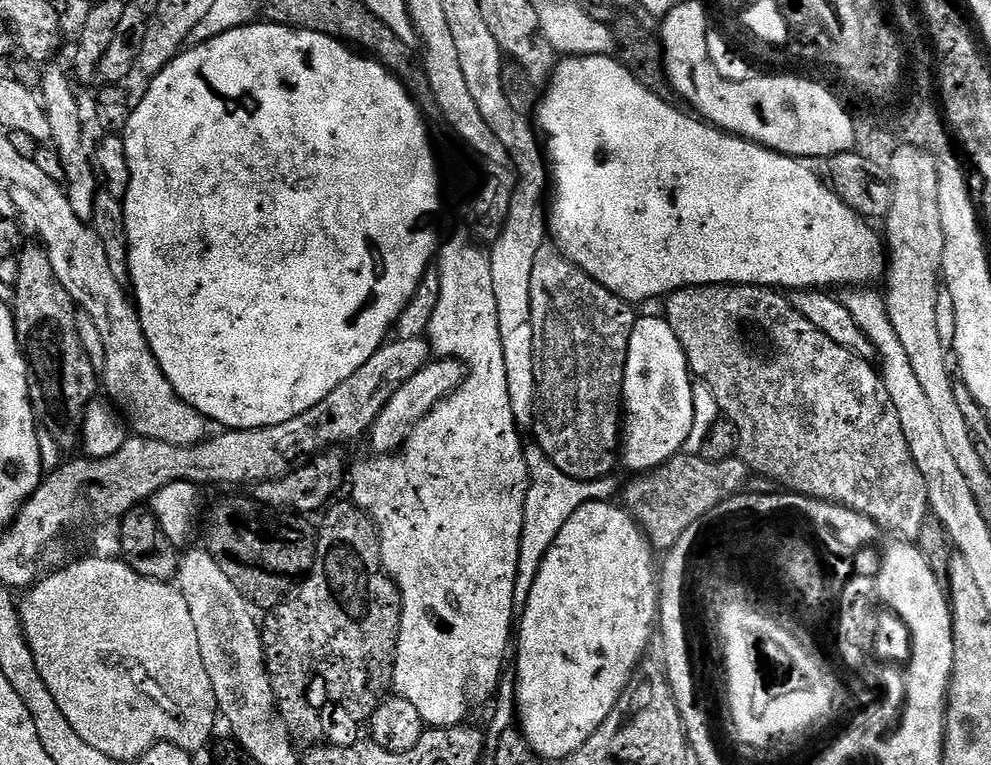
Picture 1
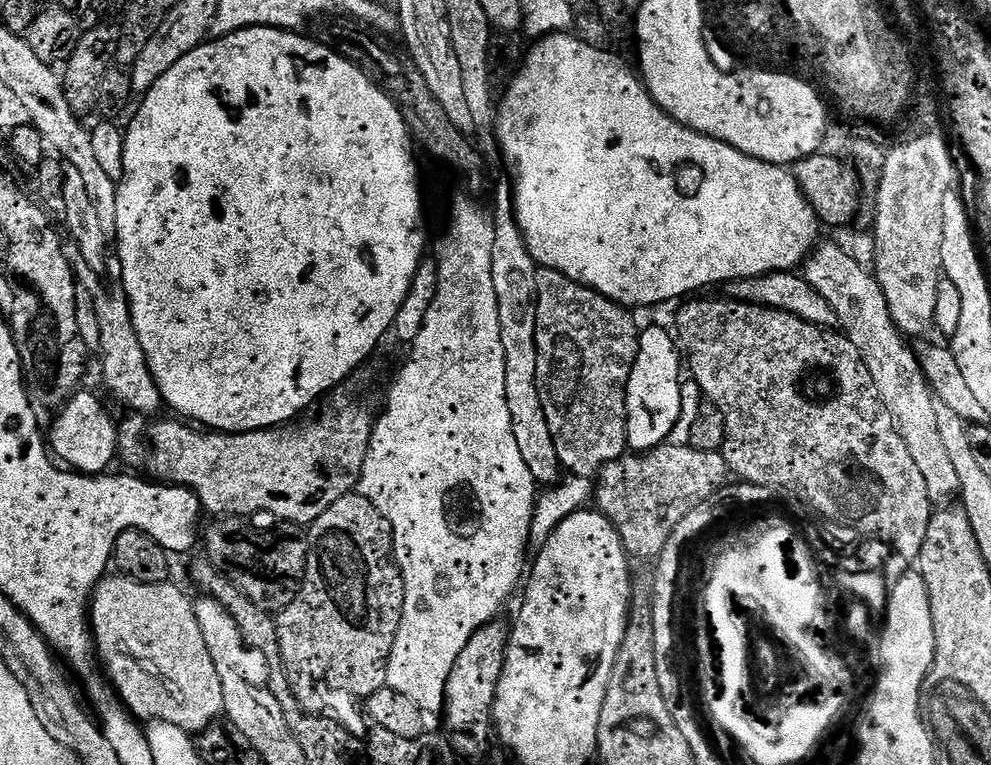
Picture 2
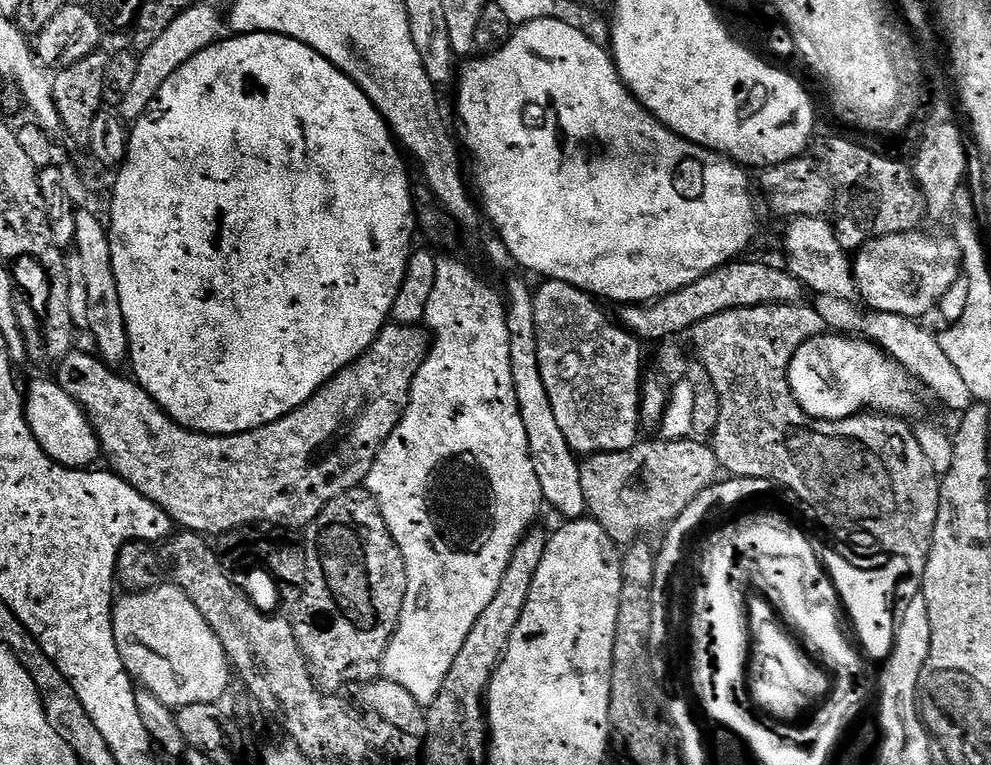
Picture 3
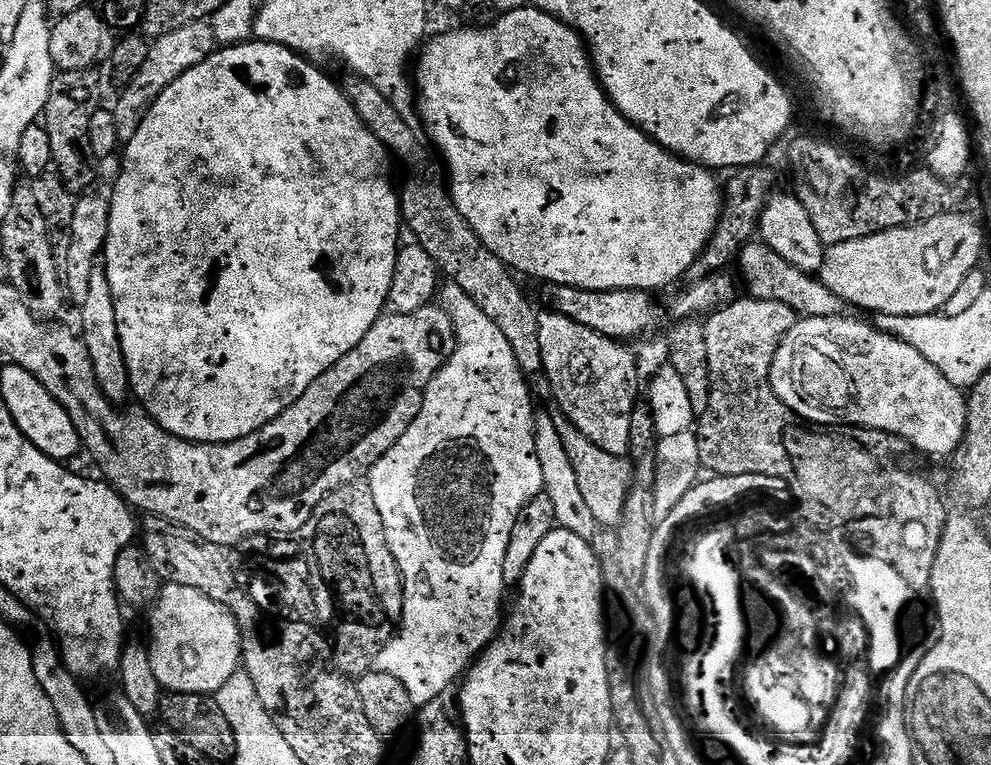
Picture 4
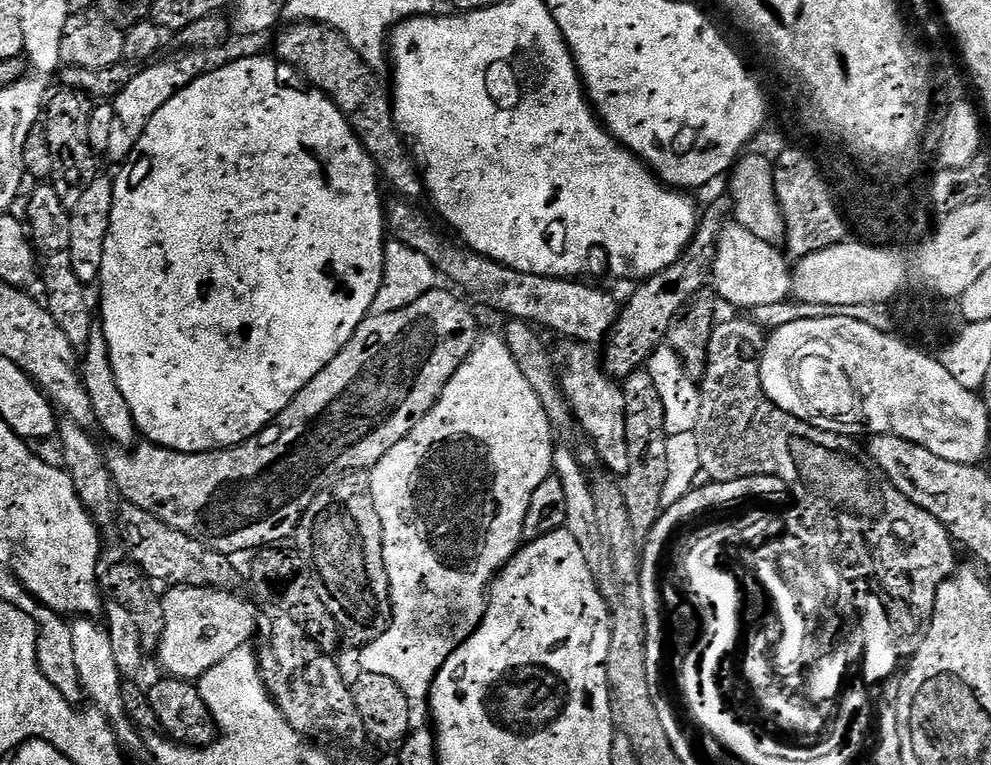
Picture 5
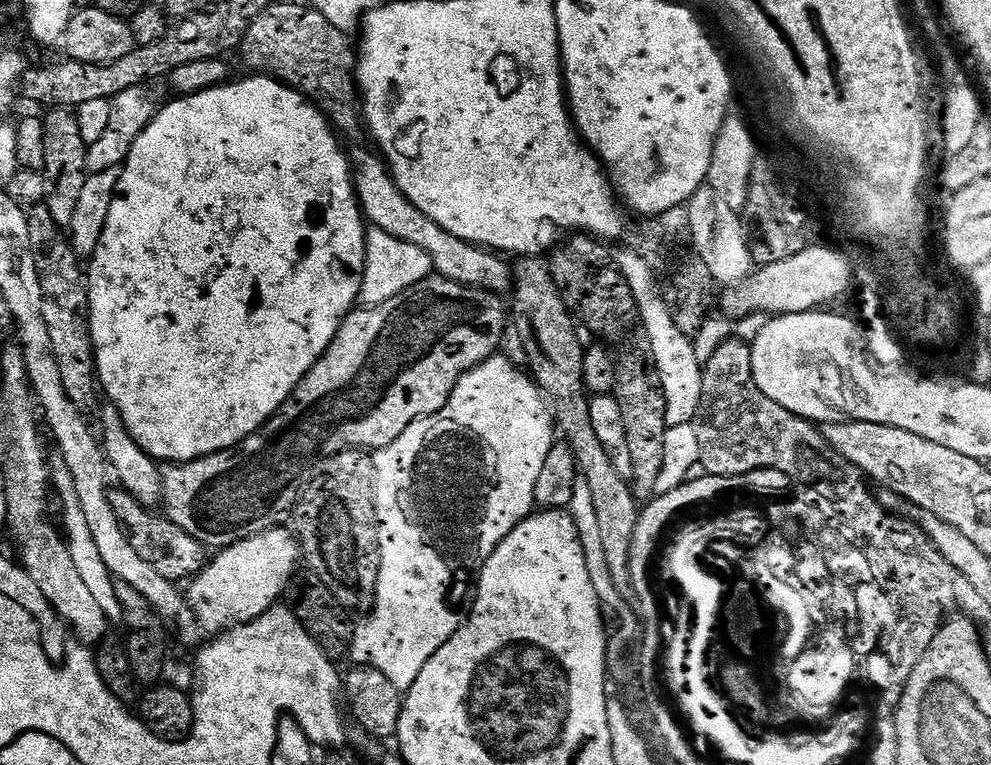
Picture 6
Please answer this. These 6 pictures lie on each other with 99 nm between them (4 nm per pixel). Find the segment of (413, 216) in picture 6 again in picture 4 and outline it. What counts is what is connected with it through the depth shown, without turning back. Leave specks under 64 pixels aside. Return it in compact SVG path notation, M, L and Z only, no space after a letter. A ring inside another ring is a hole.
M552 286L547 289L548 300L555 311L566 318L574 318L574 322L582 322L582 326L590 326L590 330L598 330L598 334L608 336L612 340L632 342L635 336L656 328L664 320L664 308L656 304L656 296L642 290L582 290L570 286Z

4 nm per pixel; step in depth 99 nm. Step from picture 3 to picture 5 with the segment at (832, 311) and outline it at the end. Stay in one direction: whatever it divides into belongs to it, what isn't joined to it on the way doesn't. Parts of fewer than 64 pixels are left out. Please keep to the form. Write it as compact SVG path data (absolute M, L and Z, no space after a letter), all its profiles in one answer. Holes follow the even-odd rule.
M728 223L721 227L716 238L716 257L711 274L714 284L716 280L715 295L721 301L724 299L736 308L747 310L787 301L793 295L789 257L781 249L780 253L776 244L768 244L762 238L750 234L750 230L741 224Z

